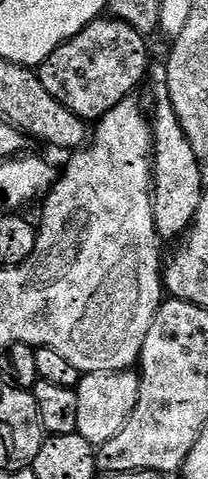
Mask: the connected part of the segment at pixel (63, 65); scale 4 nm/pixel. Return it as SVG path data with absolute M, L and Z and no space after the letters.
M98 16L95 21L87 24L87 28L59 44L55 52L51 52L47 60L40 63L39 77L43 88L47 88L47 92L51 92L51 96L55 96L59 104L63 104L63 108L79 116L86 124L95 124L100 118L107 116L107 112L111 112L115 104L130 97L140 82L142 85L146 81L151 57L149 58L149 46L145 42L148 42L146 35L140 34L126 22L112 16Z

